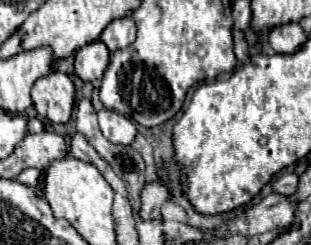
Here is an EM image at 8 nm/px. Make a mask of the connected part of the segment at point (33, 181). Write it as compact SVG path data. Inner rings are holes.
M26 168L24 172L20 172L20 174L16 176L16 180L22 182L22 184L26 184L26 186L32 186L32 188L34 188L34 186L38 184L40 176L42 176L42 170L38 170L38 168Z

